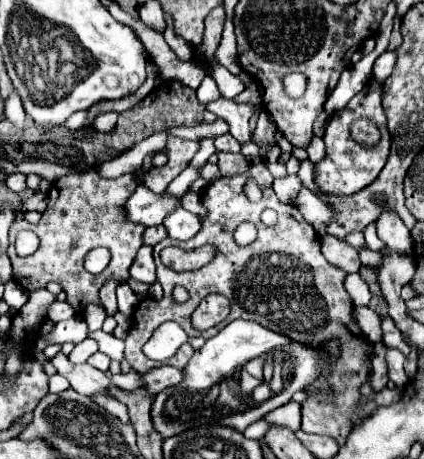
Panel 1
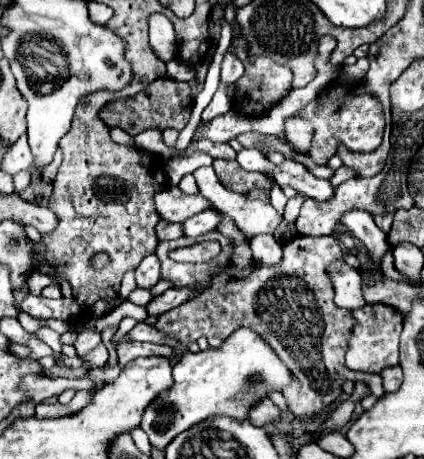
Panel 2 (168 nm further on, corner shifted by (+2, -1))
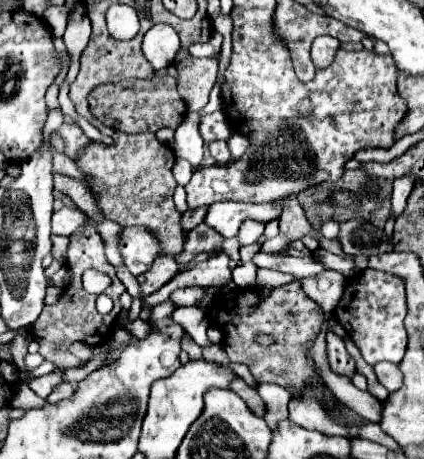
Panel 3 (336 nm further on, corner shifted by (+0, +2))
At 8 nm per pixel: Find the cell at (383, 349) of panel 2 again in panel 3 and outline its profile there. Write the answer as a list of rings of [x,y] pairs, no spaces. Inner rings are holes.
[[[365,269],[345,287],[345,293],[335,307],[335,315],[339,323],[345,327],[347,335],[351,335],[353,343],[359,347],[363,359],[369,365],[377,365],[379,361],[401,363],[407,347],[407,333],[403,327],[405,319],[405,287],[401,277],[391,273]]]

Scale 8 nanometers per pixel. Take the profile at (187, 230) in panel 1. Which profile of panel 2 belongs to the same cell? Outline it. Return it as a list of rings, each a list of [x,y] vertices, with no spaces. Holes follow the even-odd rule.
[[[215,208],[205,210],[205,212],[201,212],[201,214],[197,214],[197,216],[193,216],[193,218],[189,218],[189,220],[183,222],[185,236],[197,238],[197,236],[201,236],[201,234],[205,234],[205,232],[217,230],[219,222],[221,222],[221,214],[219,214]]]

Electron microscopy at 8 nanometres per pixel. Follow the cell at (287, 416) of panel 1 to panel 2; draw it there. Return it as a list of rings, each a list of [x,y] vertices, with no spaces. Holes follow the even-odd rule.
[[[269,398],[257,402],[257,404],[249,410],[249,420],[251,420],[251,424],[255,424],[255,426],[265,426],[265,424],[269,424],[269,422],[275,422],[277,418],[279,418],[279,408],[277,408]]]

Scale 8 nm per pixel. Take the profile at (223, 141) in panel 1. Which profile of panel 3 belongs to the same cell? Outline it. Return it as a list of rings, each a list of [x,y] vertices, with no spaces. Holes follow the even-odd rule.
[[[213,141],[209,145],[209,155],[215,159],[215,163],[221,163],[221,165],[231,161],[231,153],[229,153],[229,147],[225,141]]]

